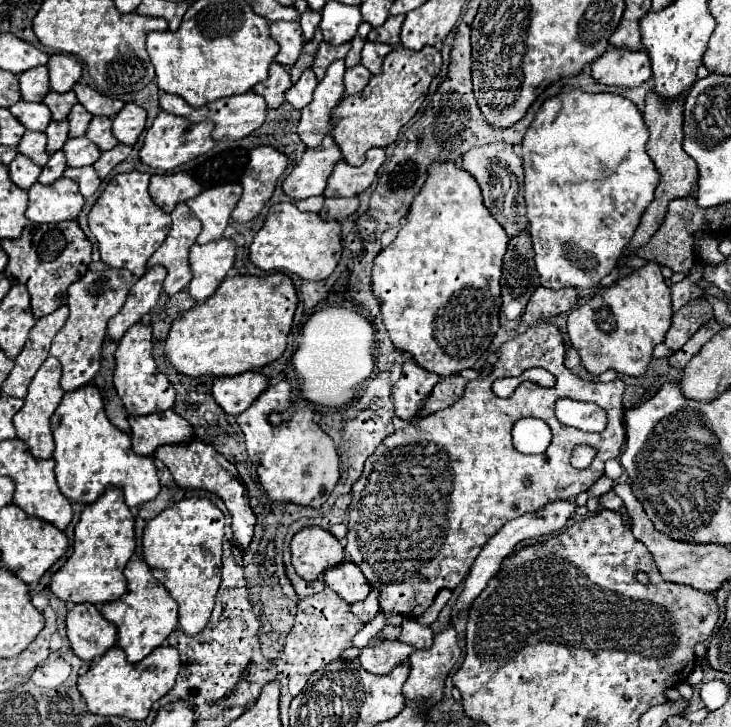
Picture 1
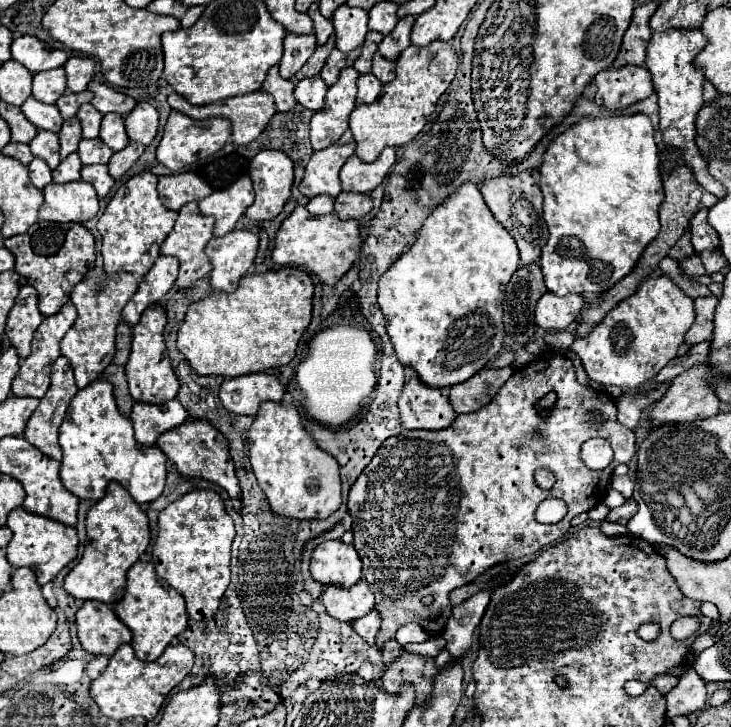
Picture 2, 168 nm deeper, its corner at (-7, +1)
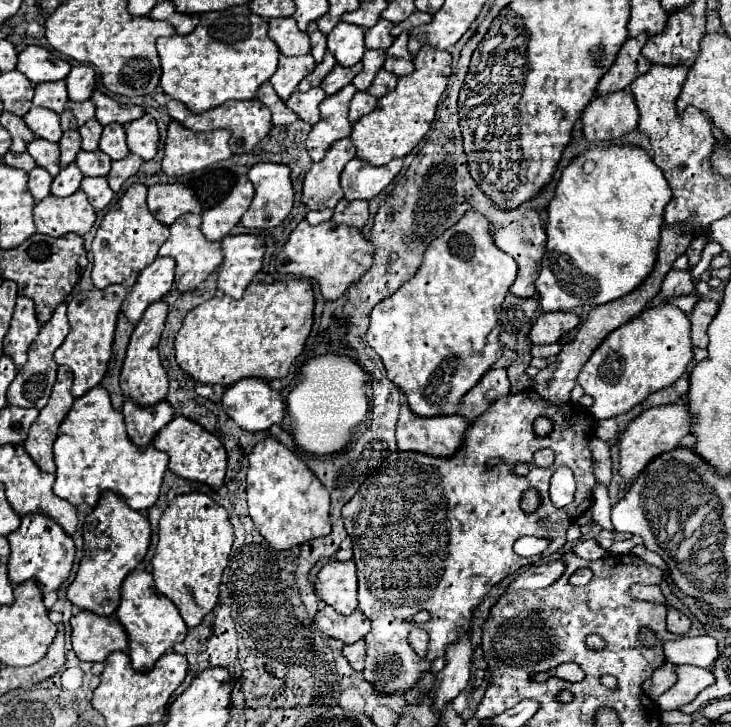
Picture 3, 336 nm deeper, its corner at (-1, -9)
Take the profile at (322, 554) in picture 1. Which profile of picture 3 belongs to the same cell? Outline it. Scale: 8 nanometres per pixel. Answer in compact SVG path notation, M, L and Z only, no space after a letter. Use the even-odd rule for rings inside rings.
M329 562L317 574L317 596L335 608L335 612L349 616L357 610L357 574L355 562Z

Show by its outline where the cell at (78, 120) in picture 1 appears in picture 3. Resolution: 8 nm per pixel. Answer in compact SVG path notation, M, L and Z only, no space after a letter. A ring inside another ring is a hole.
M91 118L87 124L83 124L83 126L79 128L79 134L81 134L81 138L83 138L81 148L83 148L83 150L97 150L97 148L99 148L101 132L103 132L103 126L101 126L95 118Z

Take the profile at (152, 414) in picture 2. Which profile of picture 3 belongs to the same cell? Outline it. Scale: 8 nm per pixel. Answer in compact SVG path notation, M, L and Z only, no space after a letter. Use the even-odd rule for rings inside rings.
M125 400L123 416L131 442L147 446L153 442L157 432L173 420L173 410L167 400L161 400L155 406L139 406L133 404L133 400Z

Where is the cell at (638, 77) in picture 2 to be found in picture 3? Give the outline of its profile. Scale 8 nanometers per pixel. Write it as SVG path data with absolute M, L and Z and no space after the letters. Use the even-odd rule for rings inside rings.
M629 90L597 96L583 112L583 136L587 142L617 140L637 128L639 112Z

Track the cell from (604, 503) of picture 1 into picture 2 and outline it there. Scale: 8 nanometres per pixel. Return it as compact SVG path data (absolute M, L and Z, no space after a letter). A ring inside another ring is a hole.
M629 498L629 500L625 500L623 506L611 508L609 514L607 514L607 520L611 520L611 522L619 522L619 524L627 524L627 522L633 518L635 512L637 512L637 502L635 502L633 498Z

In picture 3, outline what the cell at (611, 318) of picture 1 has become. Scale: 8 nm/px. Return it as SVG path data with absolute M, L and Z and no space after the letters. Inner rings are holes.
M663 304L663 308L649 308L629 324L611 332L611 336L607 336L607 340L603 340L603 344L591 354L591 358L587 360L587 364L579 374L581 388L585 390L585 394L593 396L595 400L595 404L589 408L591 416L597 420L605 420L605 418L615 418L619 414L627 414L633 406L641 404L651 392L675 384L675 380L679 380L679 376L687 372L693 360L693 344L689 338L689 330L691 324L687 314L683 314L675 304Z

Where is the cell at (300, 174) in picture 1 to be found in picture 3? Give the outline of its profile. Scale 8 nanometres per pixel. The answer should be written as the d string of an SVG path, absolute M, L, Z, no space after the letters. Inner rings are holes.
M349 138L337 140L325 154L325 158L311 166L303 180L303 204L309 210L335 208L343 198L339 176L345 164L355 156L355 146Z

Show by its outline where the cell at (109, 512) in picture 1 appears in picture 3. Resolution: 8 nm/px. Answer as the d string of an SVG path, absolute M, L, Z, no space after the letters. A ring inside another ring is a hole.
M103 492L93 512L87 514L85 518L83 540L85 540L83 560L79 564L79 572L73 584L67 590L67 598L81 610L89 610L99 616L111 616L119 606L123 578L137 568L137 564L145 558L149 550L151 542L149 518L129 508L127 502L115 492Z

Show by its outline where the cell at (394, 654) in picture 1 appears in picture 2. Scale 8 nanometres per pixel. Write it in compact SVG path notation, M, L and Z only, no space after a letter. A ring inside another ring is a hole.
M403 652L397 656L383 672L381 684L387 692L399 692L401 682L411 682L417 692L417 702L429 694L429 682L437 674L437 666L431 656L419 656L411 652Z

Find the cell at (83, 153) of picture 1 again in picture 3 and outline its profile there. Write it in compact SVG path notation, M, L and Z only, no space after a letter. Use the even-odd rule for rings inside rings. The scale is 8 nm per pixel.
M81 150L75 164L81 168L85 176L107 176L111 170L111 158L101 150L95 152Z

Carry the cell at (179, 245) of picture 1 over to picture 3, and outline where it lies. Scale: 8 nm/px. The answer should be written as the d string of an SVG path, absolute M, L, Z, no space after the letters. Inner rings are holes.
M187 214L181 216L179 220L175 220L175 224L171 224L169 228L169 238L165 240L165 244L159 250L159 256L171 256L177 262L177 270L175 270L175 286L179 292L187 292L191 288L195 288L199 282L203 282L221 262L223 262L223 250L221 250L221 242L209 242L203 234L201 234L201 216L197 214Z

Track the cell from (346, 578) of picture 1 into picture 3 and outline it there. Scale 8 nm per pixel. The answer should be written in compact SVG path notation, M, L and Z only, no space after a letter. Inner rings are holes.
M325 606L317 612L315 624L319 624L323 634L341 640L343 644L353 644L367 636L367 632L371 630L371 624L363 616L363 612L357 610L351 616L339 616L331 606Z

